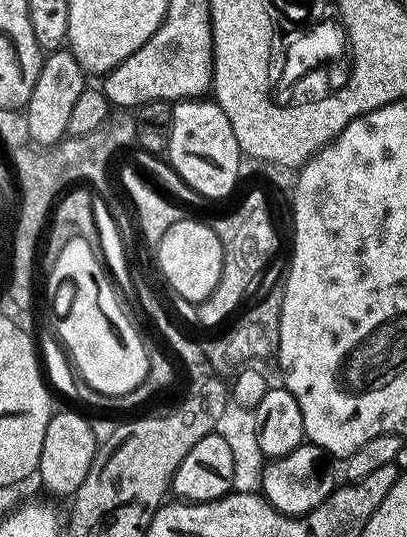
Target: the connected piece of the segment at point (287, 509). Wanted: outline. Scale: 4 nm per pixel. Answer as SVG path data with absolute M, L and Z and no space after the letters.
M305 443L298 450L292 451L290 455L278 460L271 460L262 470L261 495L266 498L269 505L286 517L309 517L312 511L316 511L322 504L333 495L335 489L339 488L340 477L334 474L335 462L329 453L320 447Z

